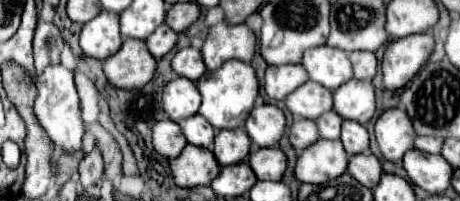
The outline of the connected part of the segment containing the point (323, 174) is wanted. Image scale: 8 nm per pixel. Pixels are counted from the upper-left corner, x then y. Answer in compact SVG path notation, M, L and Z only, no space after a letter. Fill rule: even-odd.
M316 140L298 156L294 174L300 182L324 184L346 172L346 160L348 154L340 140Z

